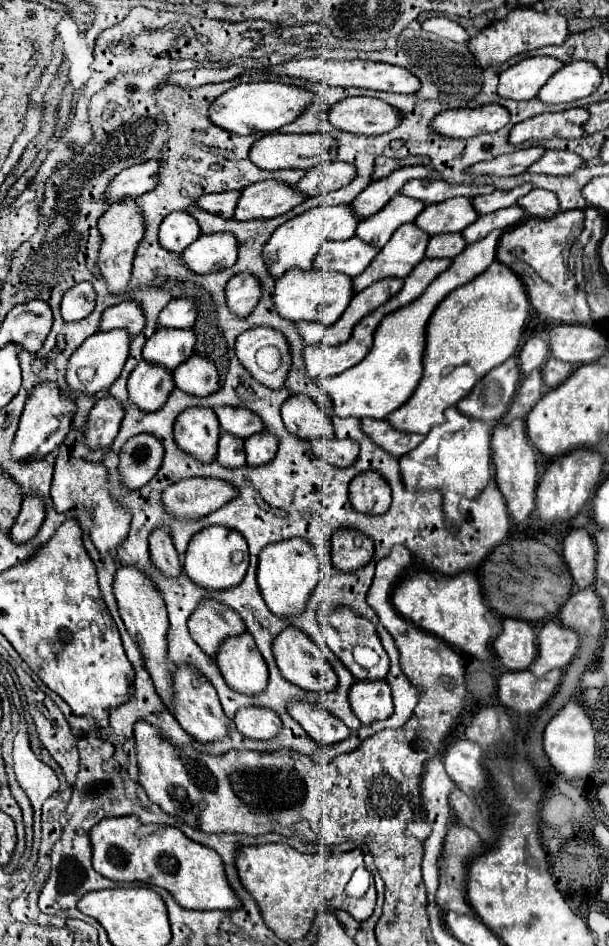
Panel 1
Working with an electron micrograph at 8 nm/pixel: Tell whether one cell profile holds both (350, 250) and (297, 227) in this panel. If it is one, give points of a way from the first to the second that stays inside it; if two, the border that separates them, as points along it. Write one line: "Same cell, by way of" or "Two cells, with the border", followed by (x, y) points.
Two cells, with the border (313, 267), (314, 260), (320, 253), (324, 242), (345, 242), (355, 235)

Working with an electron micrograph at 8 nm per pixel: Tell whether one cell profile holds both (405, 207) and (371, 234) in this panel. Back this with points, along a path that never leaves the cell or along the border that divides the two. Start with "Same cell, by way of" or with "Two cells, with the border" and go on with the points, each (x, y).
Same cell, by way of (385, 218)

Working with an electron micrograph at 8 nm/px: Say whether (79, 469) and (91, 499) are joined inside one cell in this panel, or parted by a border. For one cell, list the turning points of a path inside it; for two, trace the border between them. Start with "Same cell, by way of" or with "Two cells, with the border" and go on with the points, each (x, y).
Same cell, by way of (73, 482), (84, 496)

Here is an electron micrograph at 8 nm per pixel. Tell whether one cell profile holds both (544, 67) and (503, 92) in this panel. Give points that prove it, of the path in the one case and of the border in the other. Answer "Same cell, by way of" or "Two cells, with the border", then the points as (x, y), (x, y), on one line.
Same cell, by way of (523, 77)

